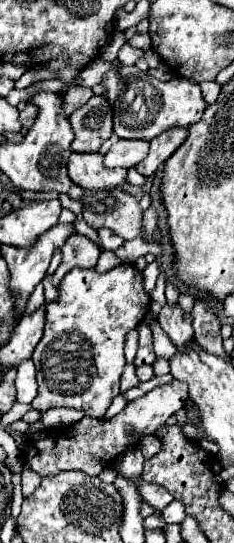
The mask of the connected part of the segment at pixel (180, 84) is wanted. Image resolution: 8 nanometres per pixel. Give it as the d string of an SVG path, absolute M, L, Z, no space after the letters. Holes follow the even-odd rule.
M117 61L103 75L101 85L105 87L105 97L113 107L113 131L119 139L143 139L151 141L173 127L189 127L197 123L205 111L205 101L201 89L195 81L185 77L173 77L163 83L147 73L139 73L135 65L121 67ZM125 97L125 99L117 99Z

